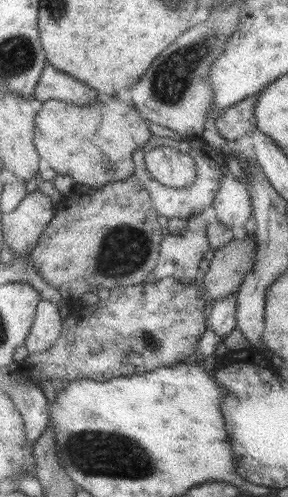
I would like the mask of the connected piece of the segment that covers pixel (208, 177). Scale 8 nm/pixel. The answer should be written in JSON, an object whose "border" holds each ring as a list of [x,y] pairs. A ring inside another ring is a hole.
{"border":[[[152,134],[141,148],[138,148],[133,152],[132,162],[134,163],[134,173],[132,175],[135,176],[135,178],[143,185],[143,188],[147,190],[150,201],[158,216],[164,216],[167,219],[185,219],[189,215],[201,214],[205,207],[212,204],[213,197],[219,190],[220,180],[222,179],[222,176],[228,172],[228,162],[225,159],[225,156],[220,150],[211,148],[202,137],[192,139],[175,137],[171,134],[165,137]],[[154,146],[170,146],[171,148],[176,148],[177,150],[180,150],[183,155],[186,155],[189,159],[193,160],[193,162],[195,162],[196,170],[194,181],[189,186],[178,189],[167,188],[166,186],[159,184],[156,180],[153,180],[149,171],[147,171],[144,166],[144,157],[145,153],[149,152]]]}

